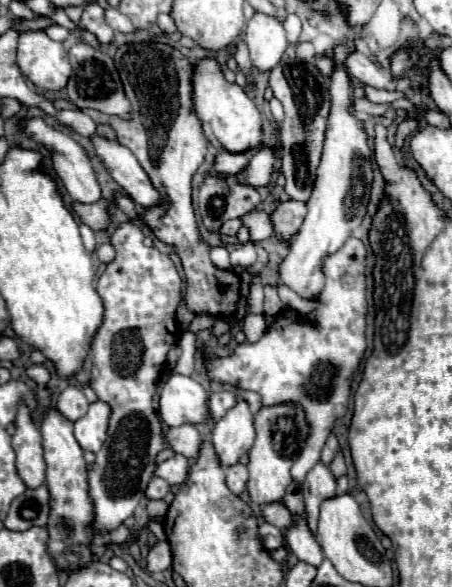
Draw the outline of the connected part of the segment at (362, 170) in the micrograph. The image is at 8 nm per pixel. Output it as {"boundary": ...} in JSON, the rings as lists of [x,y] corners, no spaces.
{"boundary":[[[353,39],[339,43],[333,51],[335,71],[329,77],[329,95],[331,95],[331,113],[327,119],[325,145],[321,155],[321,165],[317,167],[317,179],[313,185],[311,199],[307,201],[307,217],[293,237],[289,255],[279,267],[279,279],[283,285],[297,291],[303,299],[315,299],[321,293],[325,277],[321,265],[329,253],[335,253],[345,237],[353,229],[369,229],[369,213],[375,213],[381,205],[381,199],[387,197],[387,181],[381,175],[381,169],[373,165],[373,149],[367,141],[367,131],[361,121],[351,111],[353,105],[353,81],[345,69],[345,59],[355,51]]]}

